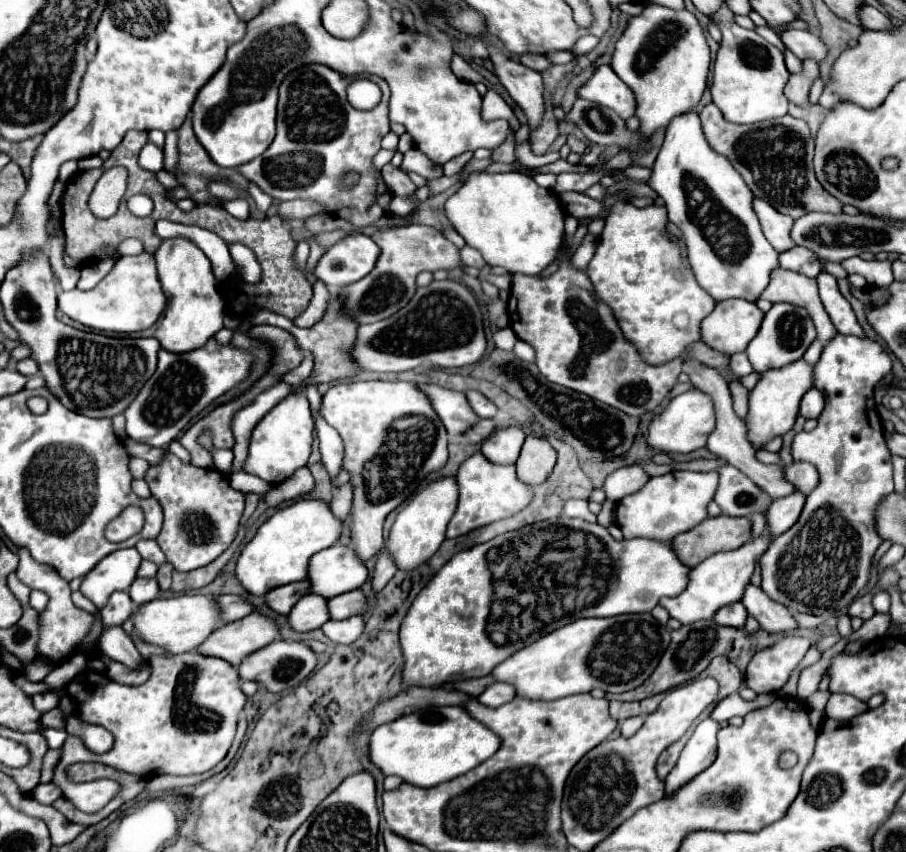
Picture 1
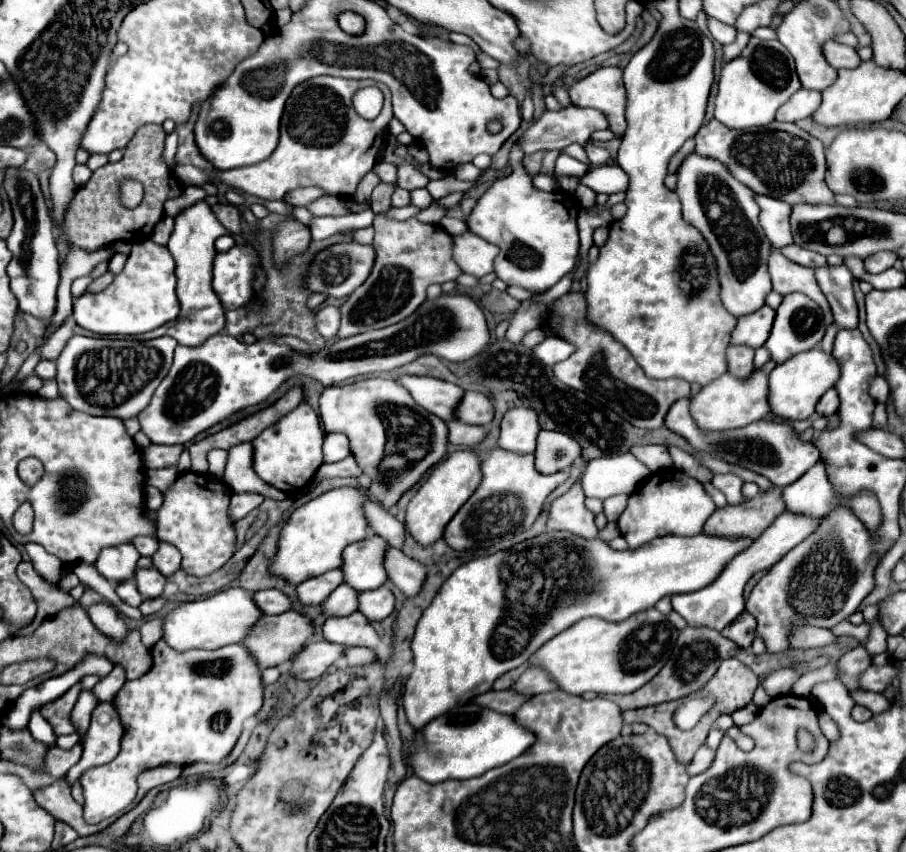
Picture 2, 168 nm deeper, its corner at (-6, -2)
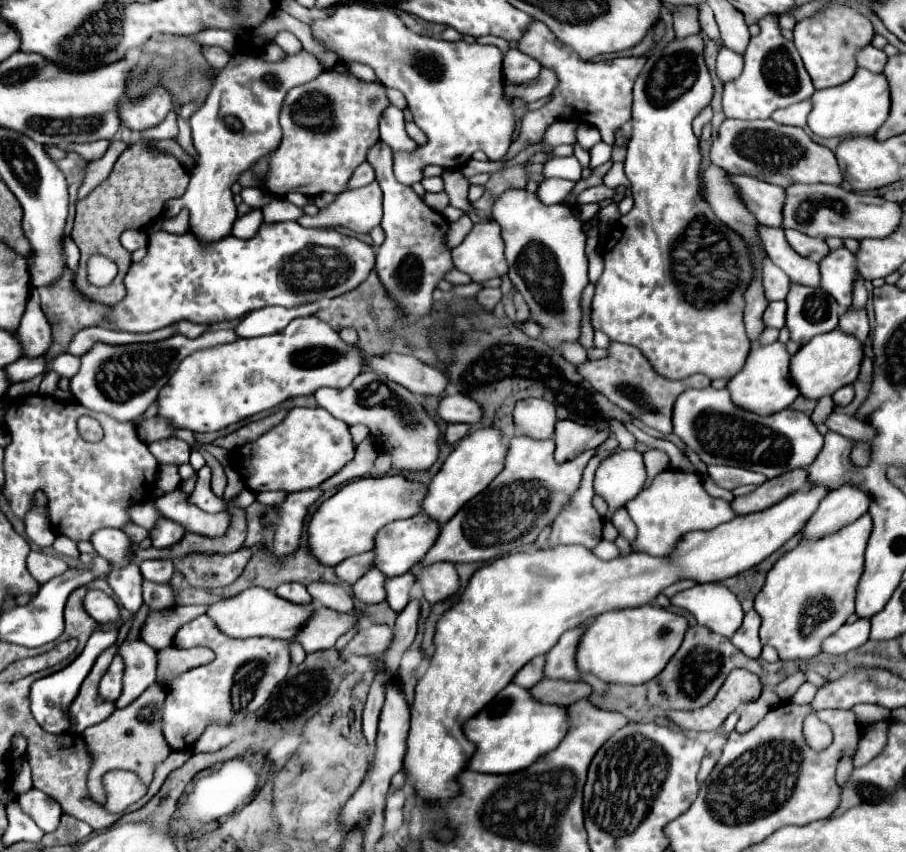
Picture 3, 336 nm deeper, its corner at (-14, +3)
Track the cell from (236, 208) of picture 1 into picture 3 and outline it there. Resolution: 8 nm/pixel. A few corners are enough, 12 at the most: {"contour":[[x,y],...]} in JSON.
{"contour":[[262,222],[150,232],[108,324],[152,332],[336,298],[374,248]]}

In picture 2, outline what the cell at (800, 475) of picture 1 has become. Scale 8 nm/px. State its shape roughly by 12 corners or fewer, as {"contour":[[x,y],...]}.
{"contour":[[690,399],[664,425],[696,451],[750,469],[778,487],[816,461],[814,441],[788,423],[756,421],[704,433]]}

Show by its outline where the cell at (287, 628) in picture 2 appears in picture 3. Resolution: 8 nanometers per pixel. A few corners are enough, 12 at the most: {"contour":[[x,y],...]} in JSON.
{"contour":[[316,608],[290,642],[308,652],[328,650],[356,624],[356,614]]}

